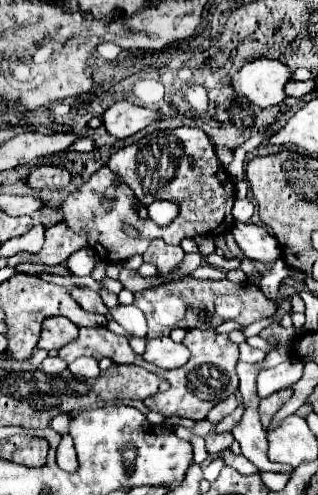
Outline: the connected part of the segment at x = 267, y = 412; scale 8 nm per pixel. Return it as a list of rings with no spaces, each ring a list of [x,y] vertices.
[[[284,388],[280,392],[274,392],[272,396],[260,400],[260,420],[262,420],[262,426],[268,428],[272,416],[282,408],[284,402],[288,402],[288,398],[292,396],[292,388]]]

